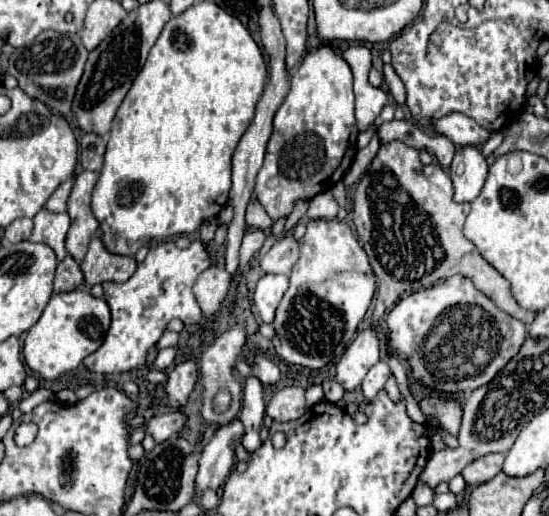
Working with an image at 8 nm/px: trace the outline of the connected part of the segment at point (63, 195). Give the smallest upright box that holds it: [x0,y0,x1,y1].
[47,179,73,213]

